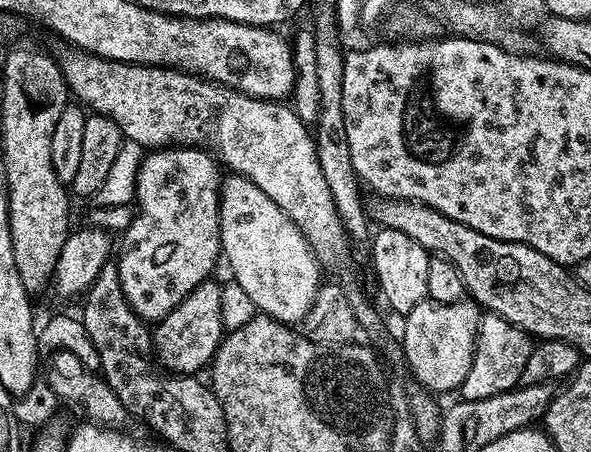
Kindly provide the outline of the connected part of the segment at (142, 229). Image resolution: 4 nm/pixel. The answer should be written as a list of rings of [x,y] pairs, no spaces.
[[[176,146],[171,150],[152,150],[147,153],[136,179],[136,200],[144,209],[124,232],[128,245],[118,259],[122,290],[128,305],[145,322],[159,322],[170,310],[177,308],[189,294],[213,275],[216,259],[221,259],[220,247],[220,173],[207,151],[196,146]]]

